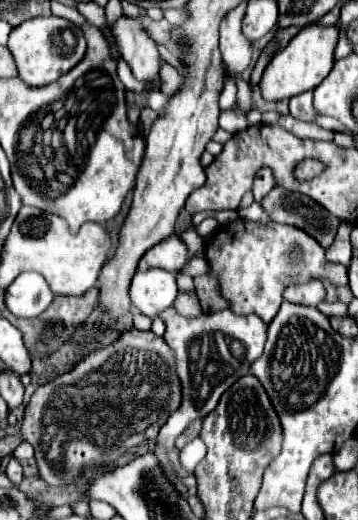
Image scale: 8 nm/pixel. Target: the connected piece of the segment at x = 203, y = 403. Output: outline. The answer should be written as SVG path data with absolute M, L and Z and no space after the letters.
M173 307L159 315L165 325L165 341L175 351L177 373L183 385L183 403L169 417L169 421L159 431L161 445L169 451L175 445L177 435L181 435L189 421L209 415L215 409L219 397L243 375L249 373L253 361L261 357L267 339L267 323L257 315L231 315L229 309L219 313L203 313L199 317L183 317Z

